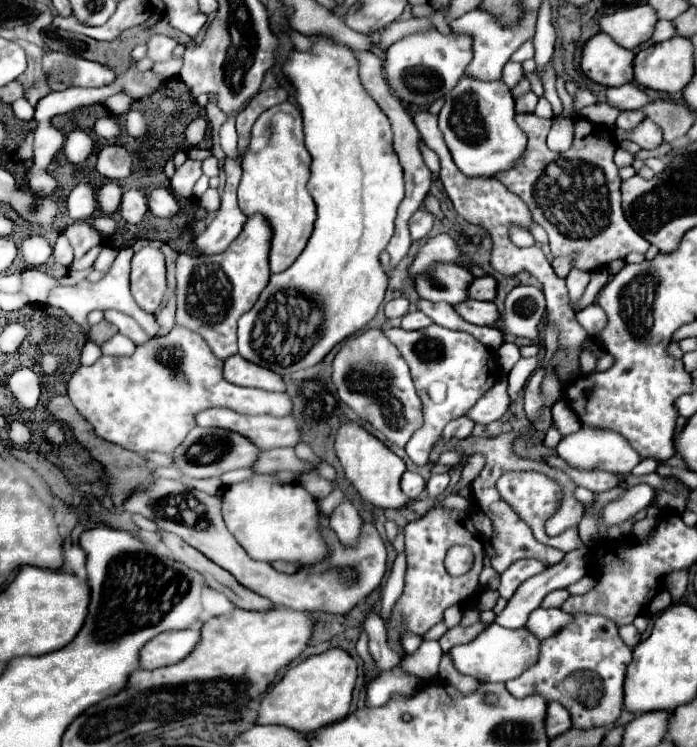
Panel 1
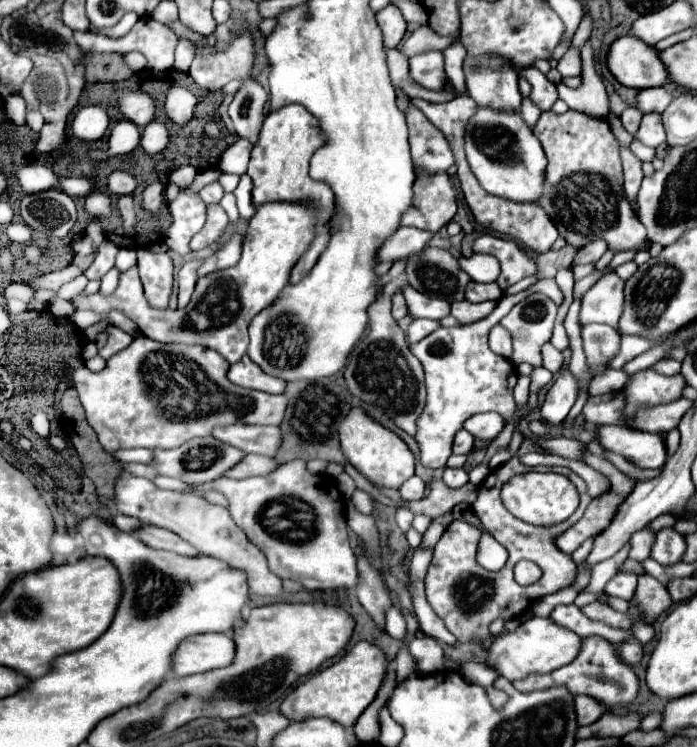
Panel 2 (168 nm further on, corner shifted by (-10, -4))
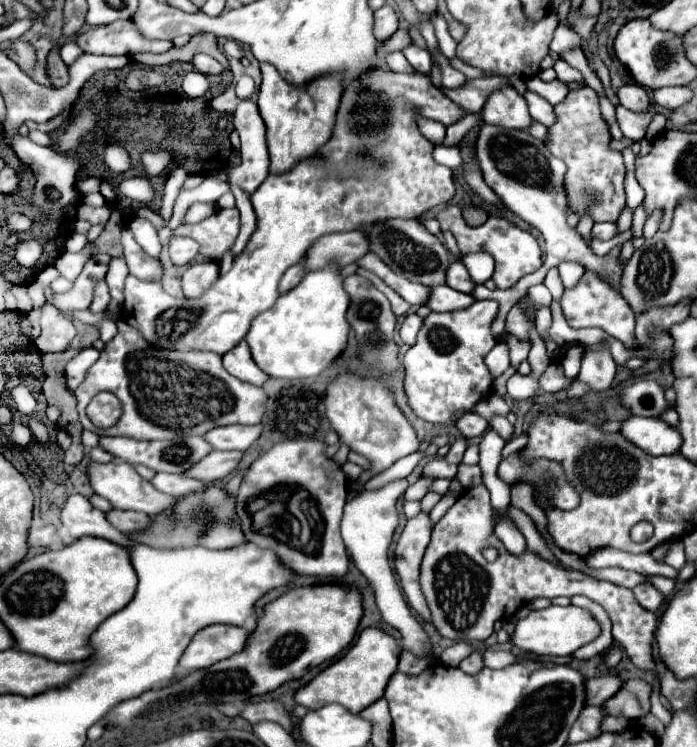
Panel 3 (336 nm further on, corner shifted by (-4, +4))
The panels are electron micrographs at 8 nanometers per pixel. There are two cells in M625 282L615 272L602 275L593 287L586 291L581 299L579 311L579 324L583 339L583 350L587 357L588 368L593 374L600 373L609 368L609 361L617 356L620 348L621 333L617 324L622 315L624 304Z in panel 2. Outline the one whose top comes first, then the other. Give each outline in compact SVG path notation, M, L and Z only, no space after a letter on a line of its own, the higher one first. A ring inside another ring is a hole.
M615 272L602 275L581 299L580 326L605 323L617 328L623 311L625 282Z
M605 323L587 324L581 326L581 336L591 372L597 374L609 368L609 361L617 356L620 348L621 333L617 328Z

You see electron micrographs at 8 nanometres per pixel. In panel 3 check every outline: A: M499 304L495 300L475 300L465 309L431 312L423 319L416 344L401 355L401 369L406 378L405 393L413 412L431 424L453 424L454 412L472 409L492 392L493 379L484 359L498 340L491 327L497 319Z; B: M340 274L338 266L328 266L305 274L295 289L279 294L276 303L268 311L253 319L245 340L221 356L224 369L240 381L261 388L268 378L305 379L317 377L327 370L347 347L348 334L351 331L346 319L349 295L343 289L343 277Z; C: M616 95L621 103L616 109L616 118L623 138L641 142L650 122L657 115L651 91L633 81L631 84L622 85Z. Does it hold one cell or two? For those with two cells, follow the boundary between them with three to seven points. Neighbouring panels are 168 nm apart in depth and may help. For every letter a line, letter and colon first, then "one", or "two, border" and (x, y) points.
A: one
B: two, border (245, 340), (251, 359), (269, 377)
C: two, border (651, 102), (642, 111), (632, 111), (620, 104)

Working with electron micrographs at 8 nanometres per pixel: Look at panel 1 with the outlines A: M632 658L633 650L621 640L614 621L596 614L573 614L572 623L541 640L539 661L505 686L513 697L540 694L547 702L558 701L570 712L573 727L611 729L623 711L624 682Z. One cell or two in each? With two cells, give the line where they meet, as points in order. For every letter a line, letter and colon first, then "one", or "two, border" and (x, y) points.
A: one

